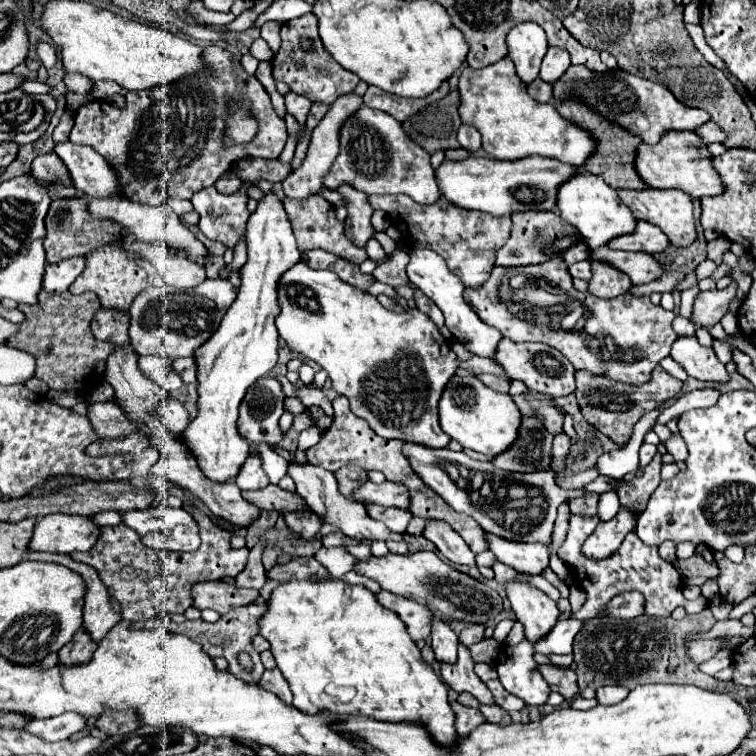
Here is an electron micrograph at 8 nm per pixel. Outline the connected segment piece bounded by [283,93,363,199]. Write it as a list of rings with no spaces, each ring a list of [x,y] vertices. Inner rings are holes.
[[[349,93],[349,95],[339,97],[339,99],[331,105],[329,113],[323,117],[323,121],[321,121],[321,123],[315,127],[315,131],[313,131],[311,145],[309,145],[309,151],[307,151],[307,157],[305,157],[303,165],[301,165],[297,171],[293,171],[293,173],[283,181],[283,191],[285,191],[287,197],[291,197],[291,199],[305,199],[305,197],[311,197],[311,195],[319,193],[319,189],[323,187],[323,177],[325,177],[325,173],[331,169],[335,157],[339,155],[339,129],[341,129],[341,125],[345,123],[345,119],[347,119],[349,115],[353,115],[361,105],[363,105],[363,99],[361,99],[359,95],[355,95],[355,93]]]

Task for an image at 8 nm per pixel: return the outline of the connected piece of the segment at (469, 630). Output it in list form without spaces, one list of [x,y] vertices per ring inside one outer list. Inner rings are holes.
[[[469,625],[459,633],[459,643],[465,647],[479,643],[483,639],[483,631],[485,631],[485,625]]]

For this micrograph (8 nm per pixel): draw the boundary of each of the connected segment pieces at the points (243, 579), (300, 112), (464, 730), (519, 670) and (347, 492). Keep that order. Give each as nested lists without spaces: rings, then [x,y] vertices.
[[[261,539],[252,549],[249,551],[249,561],[247,561],[247,567],[243,573],[239,573],[235,577],[235,583],[239,587],[253,587],[253,589],[261,589],[267,581],[267,571],[262,564],[262,552],[267,541]]]
[[[289,93],[289,95],[285,95],[285,103],[287,103],[287,113],[293,115],[299,125],[305,125],[305,119],[309,115],[313,101],[309,101],[307,97],[301,97],[297,93]]]
[[[457,701],[451,703],[453,705],[453,711],[457,715],[457,721],[455,721],[455,727],[459,731],[459,735],[469,735],[473,729],[477,729],[479,723],[483,723],[483,715],[477,711],[477,709],[471,709],[471,707],[463,707],[459,705]]]
[[[521,641],[519,645],[503,643],[495,665],[501,685],[511,695],[523,699],[525,705],[545,705],[551,687],[541,677],[533,653],[535,651],[529,641]]]
[[[343,467],[339,471],[335,471],[335,479],[339,485],[339,491],[345,497],[351,497],[351,491],[367,481],[367,471],[363,469],[355,469],[355,467]]]

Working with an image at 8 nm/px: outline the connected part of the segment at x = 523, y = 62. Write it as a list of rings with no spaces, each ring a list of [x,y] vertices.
[[[521,23],[507,35],[509,57],[515,63],[517,75],[523,83],[533,83],[539,75],[541,61],[547,53],[545,31],[535,23]]]

